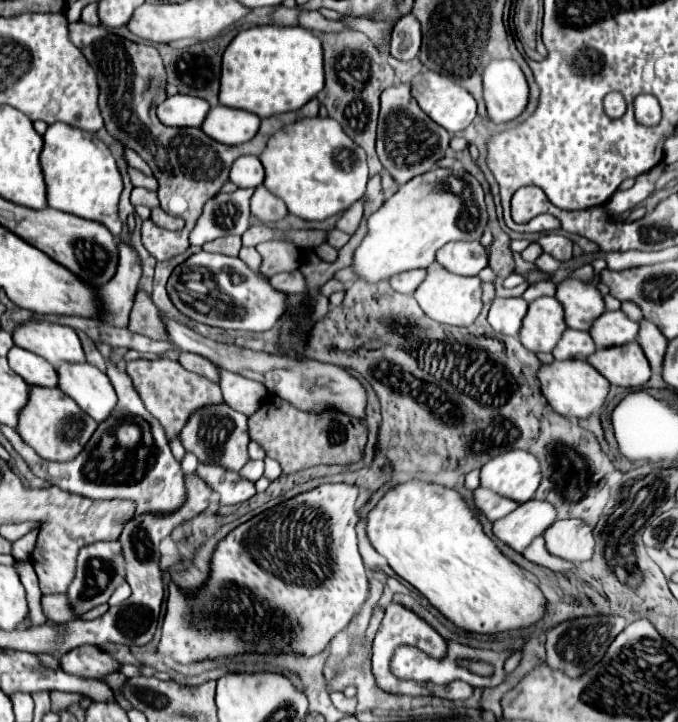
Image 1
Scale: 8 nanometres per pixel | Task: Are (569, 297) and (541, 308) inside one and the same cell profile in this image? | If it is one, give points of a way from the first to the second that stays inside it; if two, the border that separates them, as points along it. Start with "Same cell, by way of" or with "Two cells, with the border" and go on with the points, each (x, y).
Two cells, with the border (555, 296), (556, 299), (558, 299), (558, 301), (562, 304), (562, 307), (564, 308), (565, 320), (569, 328)

